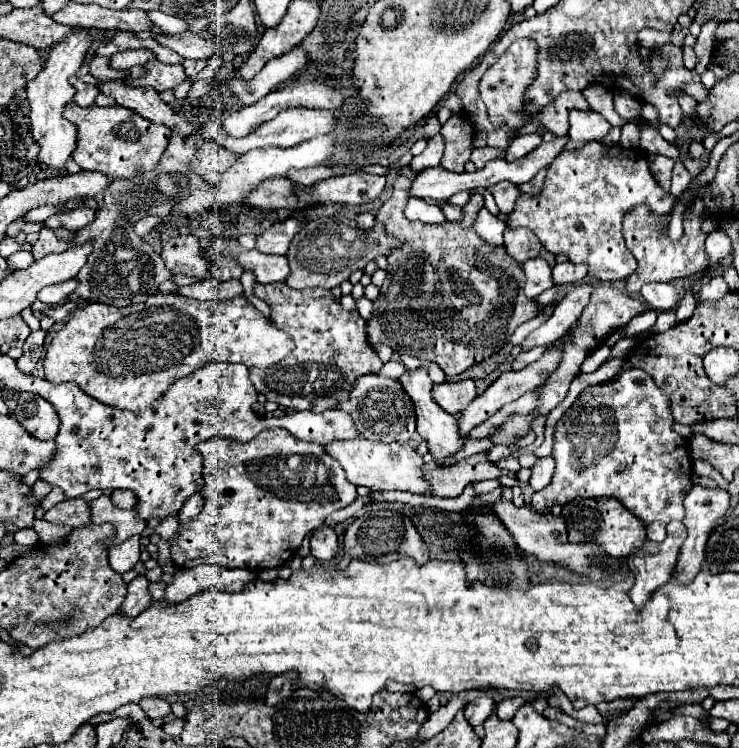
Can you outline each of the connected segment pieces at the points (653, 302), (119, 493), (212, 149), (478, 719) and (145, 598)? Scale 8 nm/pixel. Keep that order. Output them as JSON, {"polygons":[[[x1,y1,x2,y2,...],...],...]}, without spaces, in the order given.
{"polygons":[[[643,286,639,296,643,296,643,300,649,304,649,308,663,312,663,310,673,310,679,304,679,294,675,290,675,286]],[[115,490,113,492,113,502,119,506,119,508,133,508,137,502,135,502,135,494,131,490]],[[207,140,199,142,199,154,193,158,191,166,197,174,201,174,209,184,217,184,221,174,237,160,237,154,223,150,217,142]],[[477,696,473,702,469,702,465,706,465,718,471,726,477,726,477,724,483,724,491,712,495,710,495,700,489,698,489,696]],[[139,574,127,588,125,602,121,604,121,612,125,616,137,616,141,614,149,604,151,604,151,594,149,594,149,580,147,576]]]}

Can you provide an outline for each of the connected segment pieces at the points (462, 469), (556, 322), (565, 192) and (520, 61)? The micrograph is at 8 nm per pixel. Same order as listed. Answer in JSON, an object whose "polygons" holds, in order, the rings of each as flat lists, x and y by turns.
{"polygons":[[[477,454,467,460,461,460,455,466,449,468,435,468,425,474,425,478,431,482,435,496,461,496,463,488,469,482,499,478,499,476,515,476,515,472,499,470,495,464,487,460,487,454]],[[589,284,573,286,559,300,559,304,553,310,553,316,523,340,521,350,531,350,535,346,551,346,555,340,559,340,563,334,567,334,571,330,571,326,577,322,577,318,581,316,583,308,589,304,591,290,593,288]],[[587,142,583,148,561,152,547,170,547,180,543,192,539,196,521,196,519,204,507,218,507,228,529,228,541,244,553,254,567,254,573,264,587,264,589,276,595,280,625,280,635,268,637,260,627,250,623,240,623,216,637,204,647,204,655,216,669,214,673,206,673,198,663,192,649,170,647,154,639,148,619,148,607,146,603,142]],[[517,40,513,42,505,54,483,74,481,84,479,84,479,92,483,96,483,102,487,106,489,118,493,124,505,122,507,126,525,126,529,120,535,118,525,118,521,114,523,108,523,92,532,84,537,77,537,44,533,40]]]}

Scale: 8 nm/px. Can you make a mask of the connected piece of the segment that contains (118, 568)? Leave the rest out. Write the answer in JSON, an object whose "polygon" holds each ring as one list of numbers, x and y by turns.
{"polygon":[[131,536,131,540,127,540,125,544,109,548,109,566,115,572,125,574,139,562,139,540,141,536]]}

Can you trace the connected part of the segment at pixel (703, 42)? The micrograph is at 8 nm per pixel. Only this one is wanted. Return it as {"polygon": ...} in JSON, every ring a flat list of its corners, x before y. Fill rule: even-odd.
{"polygon":[[707,20,701,24,701,34,697,36,695,54,697,54,697,66,695,72,703,74,707,66,711,64,711,54,715,48,715,28,719,26,719,20]]}

